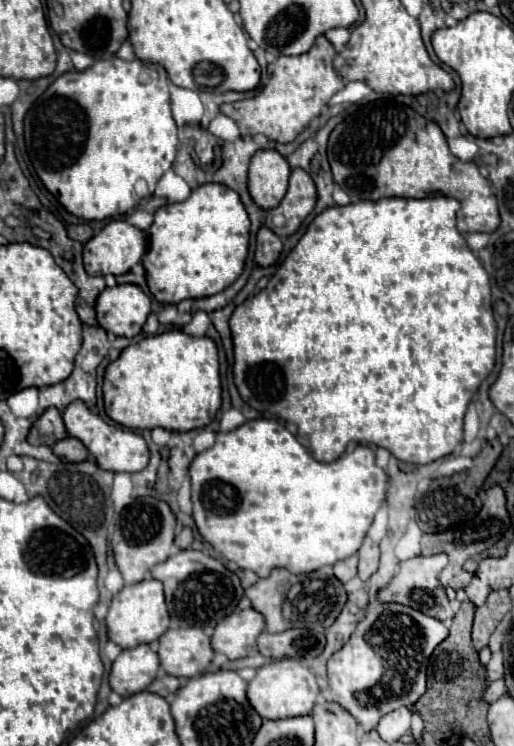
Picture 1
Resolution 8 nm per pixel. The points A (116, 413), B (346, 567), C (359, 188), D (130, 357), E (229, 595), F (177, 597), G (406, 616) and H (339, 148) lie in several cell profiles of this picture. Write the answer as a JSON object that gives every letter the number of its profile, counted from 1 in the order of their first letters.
{"A":1,"B":2,"C":3,"D":1,"E":4,"F":4,"G":5,"H":3}

